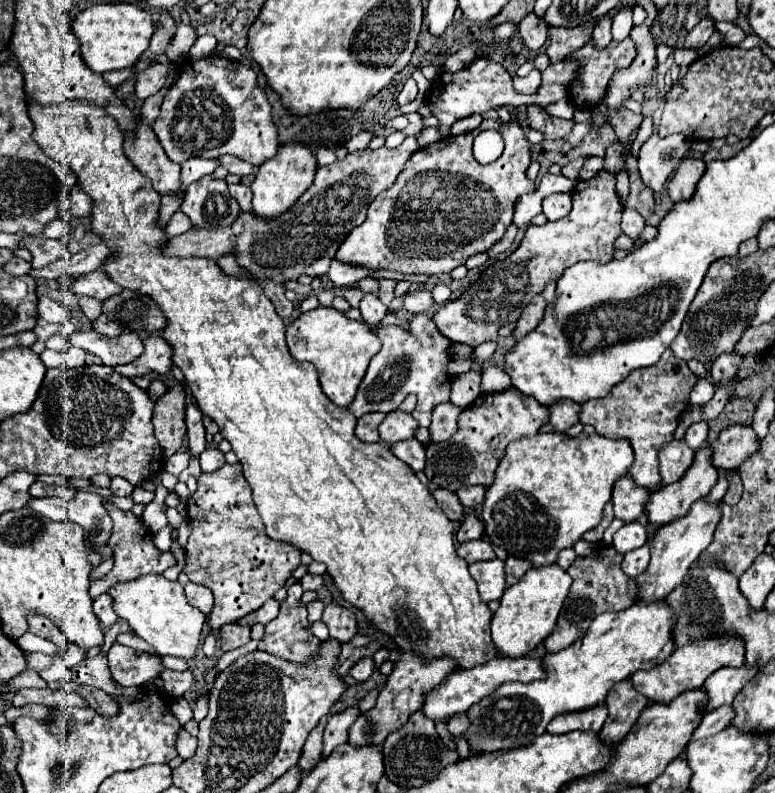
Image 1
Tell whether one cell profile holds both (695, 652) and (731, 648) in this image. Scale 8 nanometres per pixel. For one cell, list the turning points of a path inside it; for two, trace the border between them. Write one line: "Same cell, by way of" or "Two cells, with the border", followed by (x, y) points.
Same cell, by way of (713, 652)

